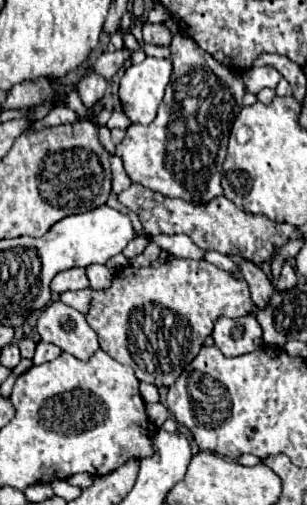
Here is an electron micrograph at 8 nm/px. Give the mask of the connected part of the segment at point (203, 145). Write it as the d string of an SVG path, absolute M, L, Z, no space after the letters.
M176 33L170 43L170 61L174 65L172 79L166 87L164 101L158 109L156 119L150 125L130 125L126 129L126 137L116 145L116 155L124 159L124 167L132 183L148 187L166 197L178 197L190 201L194 205L206 205L214 197L222 195L222 163L226 157L228 137L234 119L242 109L242 97L246 93L242 75L238 71L226 69L222 63L214 61L210 53L202 51L194 39L184 37L184 33Z

